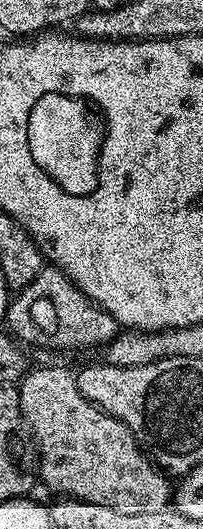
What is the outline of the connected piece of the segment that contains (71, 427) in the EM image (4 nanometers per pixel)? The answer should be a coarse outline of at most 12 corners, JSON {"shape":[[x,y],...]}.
{"shape":[[64,367],[29,370],[38,479],[118,513],[170,503],[169,476]]}

